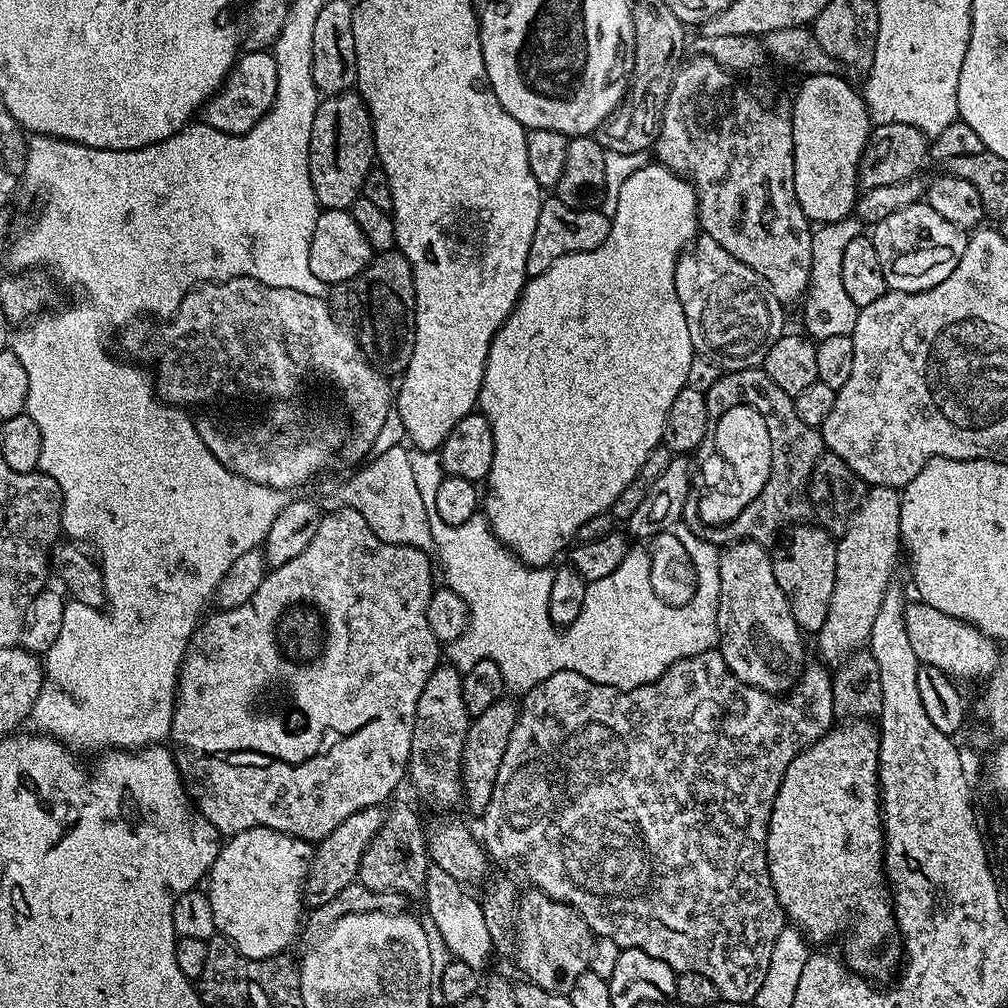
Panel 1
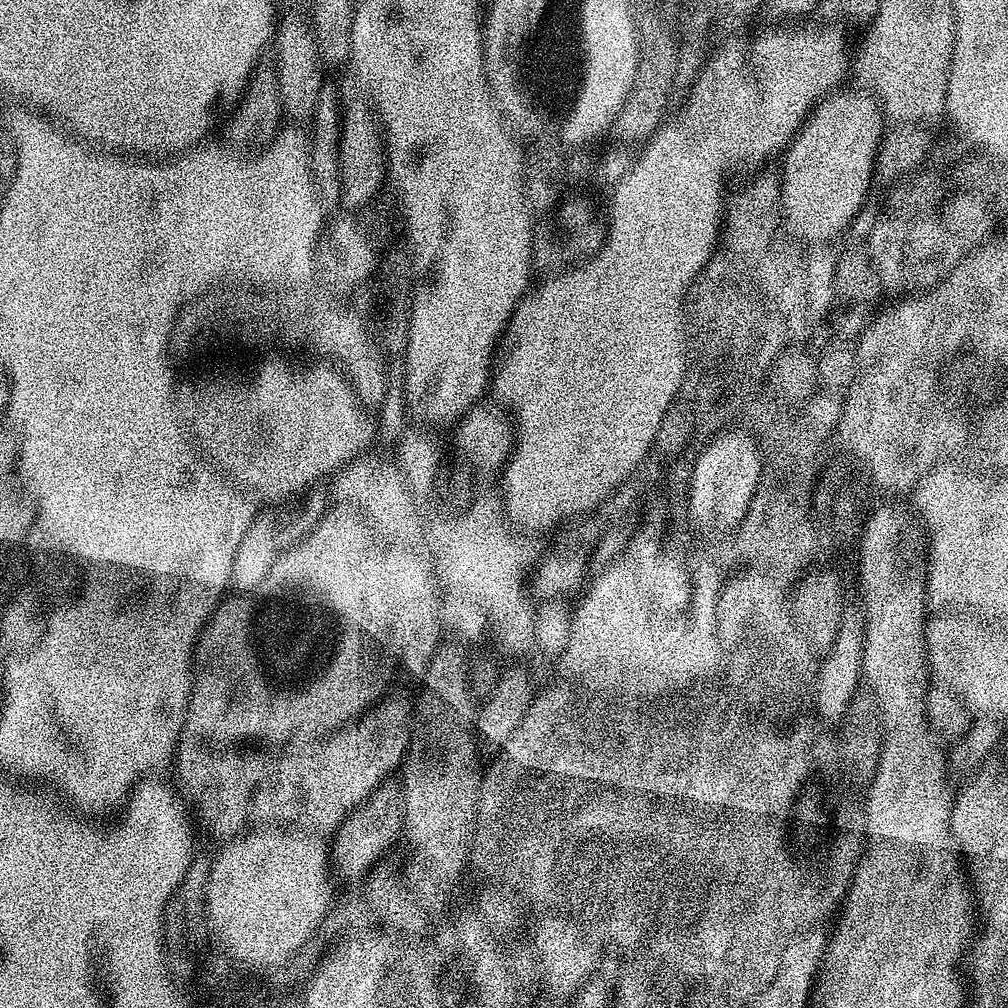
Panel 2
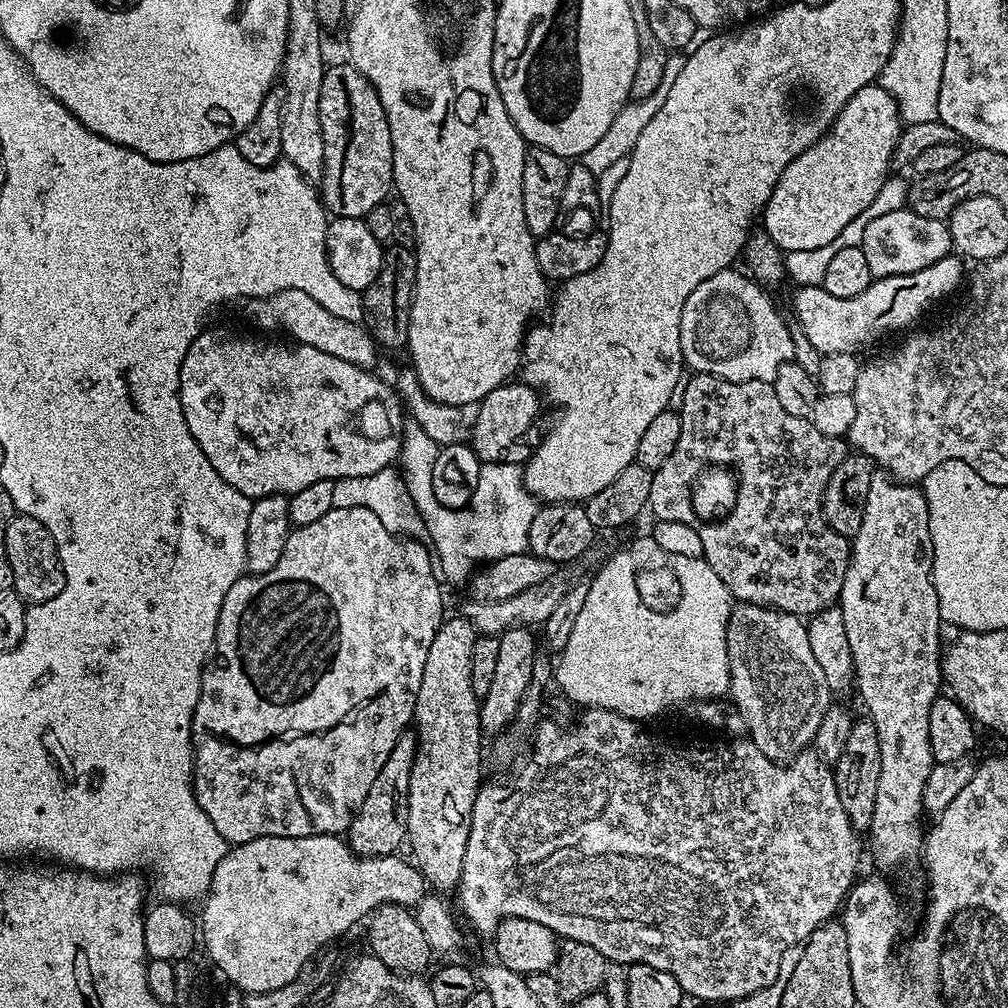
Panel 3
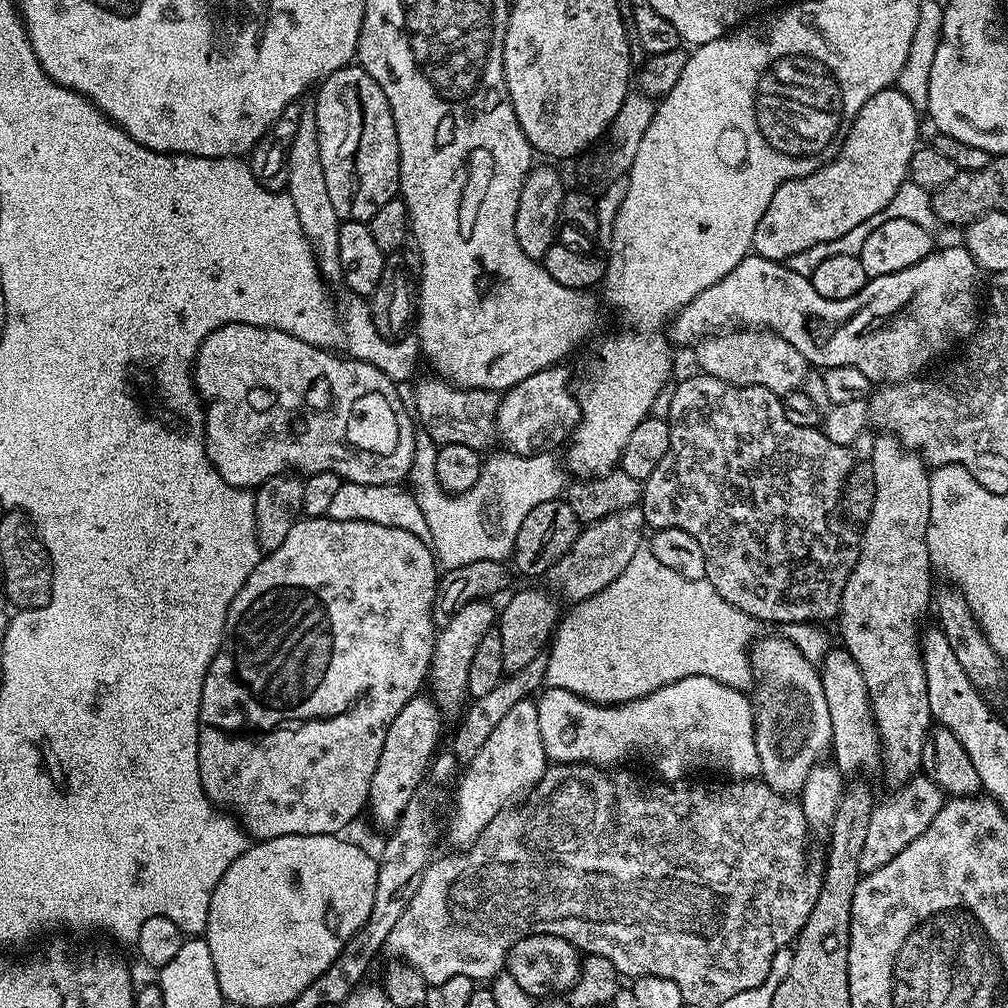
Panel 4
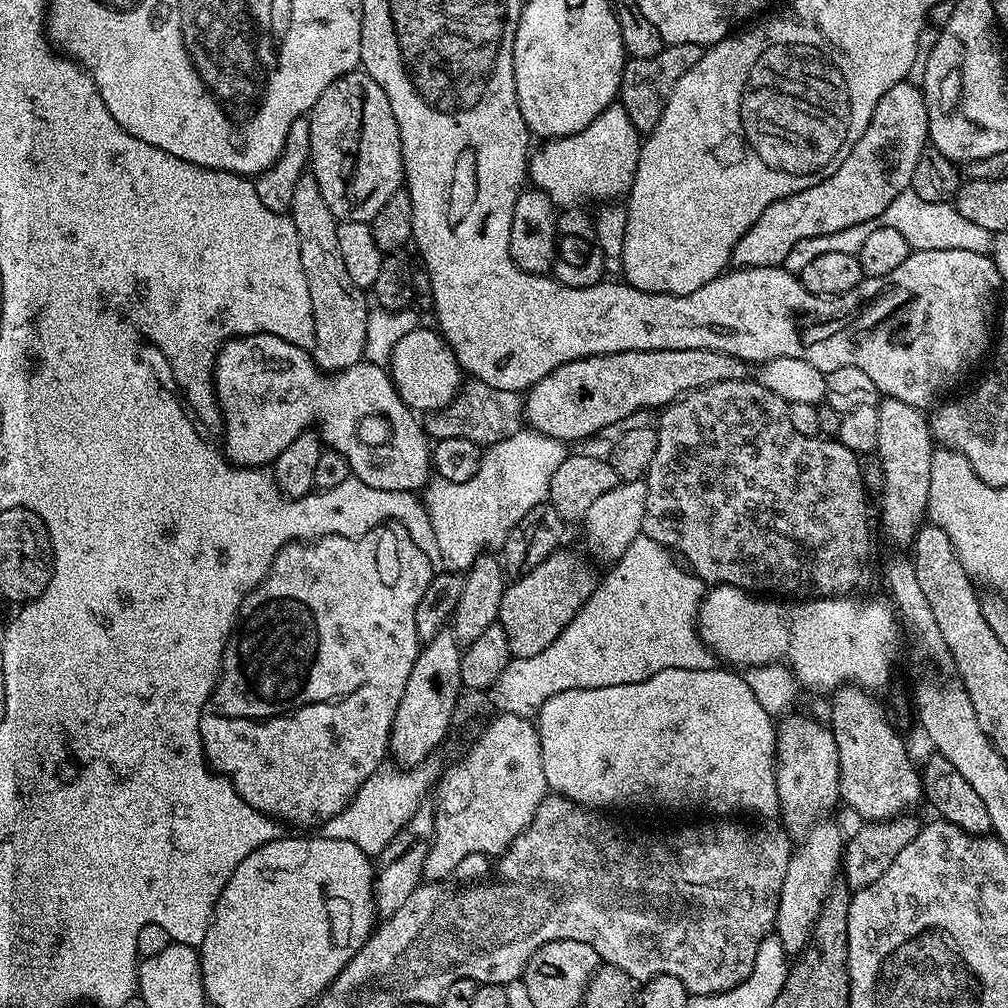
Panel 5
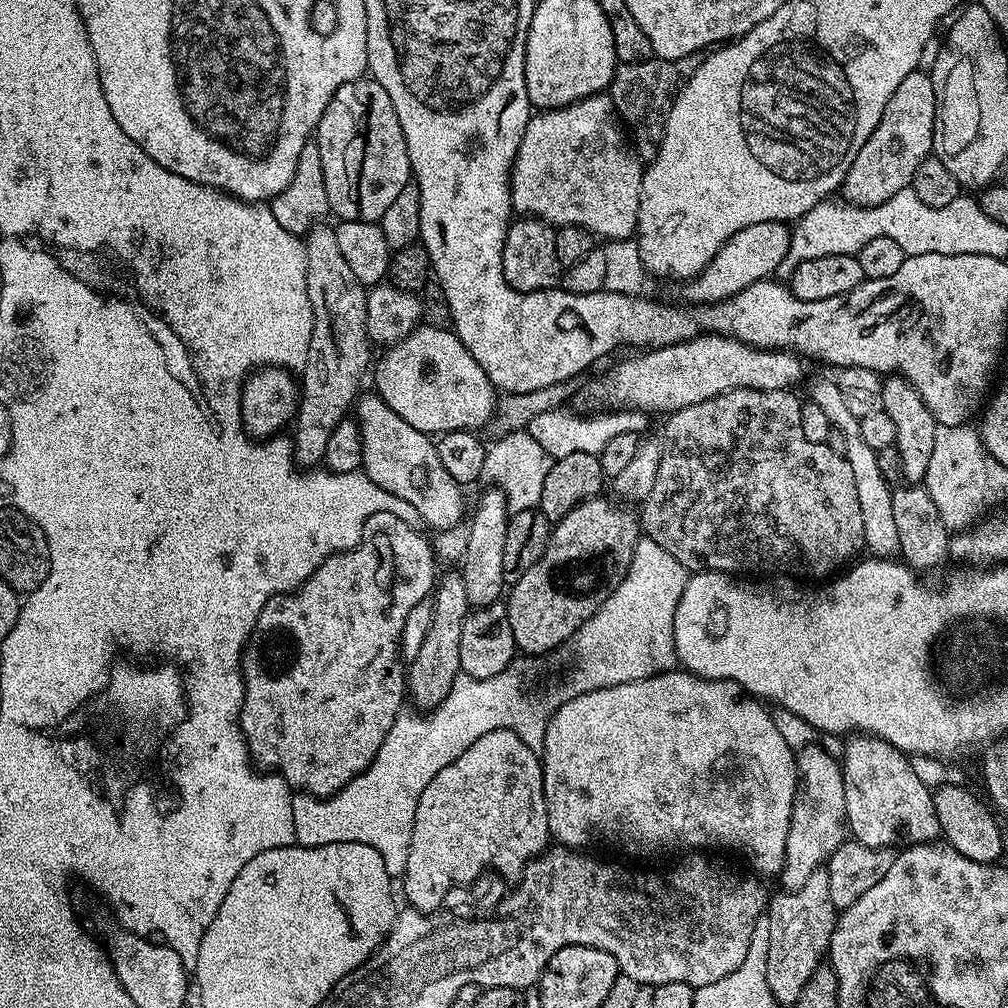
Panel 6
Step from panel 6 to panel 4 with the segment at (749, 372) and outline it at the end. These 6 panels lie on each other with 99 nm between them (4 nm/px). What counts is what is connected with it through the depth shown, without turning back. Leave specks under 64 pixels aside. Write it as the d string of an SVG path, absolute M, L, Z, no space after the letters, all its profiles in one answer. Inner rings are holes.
M559 363L538 370L499 397L495 435L507 451L530 456L545 445L563 445L566 437L574 431L580 420L580 403L576 400L574 376L564 367Z

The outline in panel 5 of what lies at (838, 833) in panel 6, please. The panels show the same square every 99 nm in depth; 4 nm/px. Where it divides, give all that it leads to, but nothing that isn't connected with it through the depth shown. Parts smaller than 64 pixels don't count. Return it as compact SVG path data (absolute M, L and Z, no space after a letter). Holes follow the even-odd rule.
M788 714L779 721L776 734L776 793L778 794L779 819L784 819L783 831L789 837L802 838L821 819L823 812L831 810L840 800L840 767L838 766L838 746L834 742L831 727L803 720L800 716Z

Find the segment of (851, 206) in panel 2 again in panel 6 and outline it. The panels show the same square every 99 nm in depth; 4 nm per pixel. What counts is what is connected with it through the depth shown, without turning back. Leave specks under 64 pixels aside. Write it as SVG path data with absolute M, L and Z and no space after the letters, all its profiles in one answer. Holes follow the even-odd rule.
M919 70L906 74L906 78L898 82L898 90L890 94L890 102L886 102L886 110L882 110L874 134L870 134L862 150L858 150L858 158L854 158L842 185L843 199L860 208L869 208L894 198L898 190L909 187L914 170L918 170L932 152L935 121L936 95L931 75ZM783 220L754 222L754 226L738 230L738 234L731 236L718 250L718 254L714 254L711 262L683 285L684 296L688 299L685 301L692 306L717 304L719 300L732 299L754 282L769 279L778 270L778 262L786 258L791 237L792 229Z

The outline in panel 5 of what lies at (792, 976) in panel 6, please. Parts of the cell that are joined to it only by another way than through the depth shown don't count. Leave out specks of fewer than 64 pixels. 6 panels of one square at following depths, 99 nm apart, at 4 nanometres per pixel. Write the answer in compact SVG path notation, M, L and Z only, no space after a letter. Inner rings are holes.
M818 822L804 837L795 845L794 854L786 866L786 878L782 882L782 890L778 898L778 914L776 915L775 939L780 941L785 953L799 954L803 952L808 941L812 939L812 927L818 918L818 910L822 910L822 902L833 884L837 883L838 873L842 868L842 857L846 843L845 833L840 833L836 824L824 824Z

